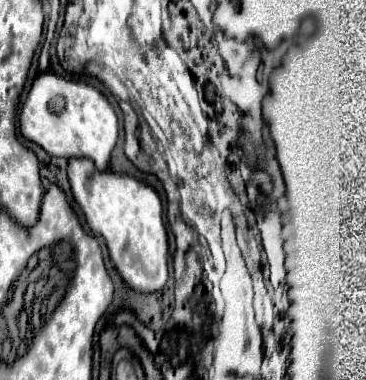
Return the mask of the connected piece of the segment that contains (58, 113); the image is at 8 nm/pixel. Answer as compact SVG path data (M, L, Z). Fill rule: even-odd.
M46 72L34 80L26 96L20 110L20 132L52 156L90 158L98 170L106 170L118 140L118 118L106 96L94 86Z

